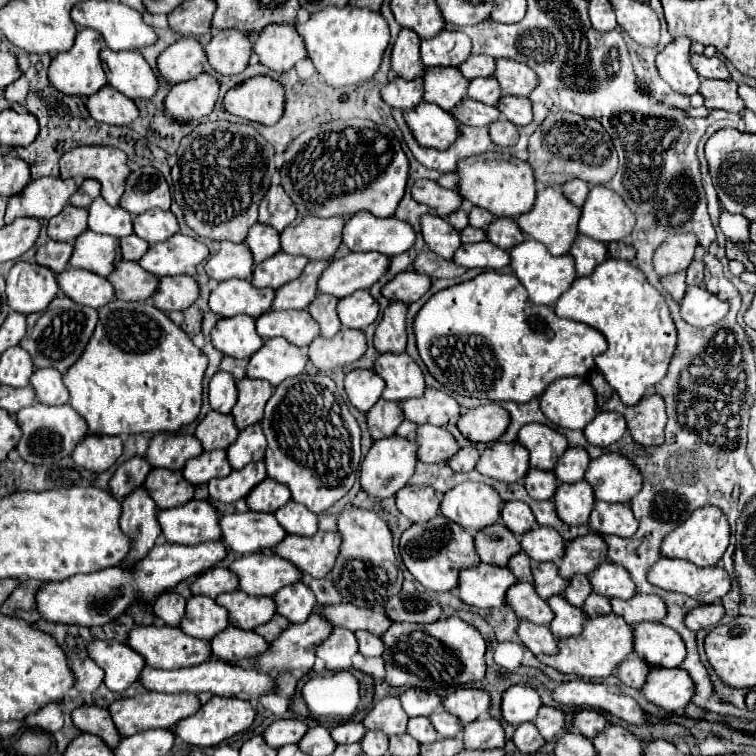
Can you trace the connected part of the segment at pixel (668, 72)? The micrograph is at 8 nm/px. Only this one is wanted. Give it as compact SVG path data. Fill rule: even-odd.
M676 38L656 56L656 70L660 78L678 94L696 94L700 88L700 78L696 70L688 64L690 40Z

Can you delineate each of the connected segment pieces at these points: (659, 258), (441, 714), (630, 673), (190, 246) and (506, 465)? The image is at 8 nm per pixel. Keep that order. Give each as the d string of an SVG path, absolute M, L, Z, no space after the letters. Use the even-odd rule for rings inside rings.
M680 234L680 236L670 236L664 244L658 246L654 252L654 272L662 278L668 274L684 272L696 250L696 238L692 234Z
M438 708L438 710L430 716L430 722L432 722L432 726L436 728L438 736L442 736L442 738L458 736L458 734L460 734L460 728L462 728L460 720L456 720L456 716L444 712L442 708Z
M630 656L618 664L616 676L622 680L622 684L632 686L632 688L642 688L644 686L644 676L648 674L648 664L642 660L636 660L636 656Z
M174 234L168 240L156 242L152 248L148 248L138 264L156 278L162 278L184 274L186 268L196 266L206 258L208 248L202 242L184 234Z
M494 442L482 452L476 470L500 482L518 482L528 472L528 450L520 442Z

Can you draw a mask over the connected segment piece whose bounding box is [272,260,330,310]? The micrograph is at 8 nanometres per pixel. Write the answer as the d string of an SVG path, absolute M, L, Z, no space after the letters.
M312 260L306 264L304 272L276 290L272 310L304 310L316 298L316 280L320 272L330 264L330 260Z

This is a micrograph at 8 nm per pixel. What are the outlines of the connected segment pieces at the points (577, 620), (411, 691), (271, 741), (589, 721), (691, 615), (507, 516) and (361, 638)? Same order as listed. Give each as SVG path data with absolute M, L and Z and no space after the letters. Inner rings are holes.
M552 596L548 600L548 606L554 612L554 620L550 622L548 628L550 628L550 632L554 634L556 640L576 636L576 632L580 632L582 622L586 620L586 616L580 608L568 604L562 596Z
M408 688L398 698L408 716L430 716L440 706L442 700L438 694L424 692L420 688Z
M290 718L288 720L276 720L264 730L262 738L268 746L278 750L286 744L296 744L306 734L306 730L308 730L308 726L300 720L290 720Z
M580 710L574 718L572 718L572 726L582 734L586 736L588 740L592 740L598 732L604 730L606 726L606 718L596 712L596 710Z
M714 602L714 604L702 604L690 610L684 618L684 624L688 630L698 632L702 628L716 626L718 622L722 622L722 618L724 618L724 606L720 602Z
M506 502L502 506L502 522L508 526L510 532L516 536L528 532L528 528L536 526L536 520L532 520L532 510L524 502Z
M356 632L356 640L358 640L358 650L362 656L382 656L384 646L382 640L378 636L372 636L370 632Z

